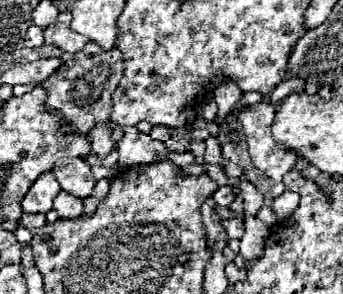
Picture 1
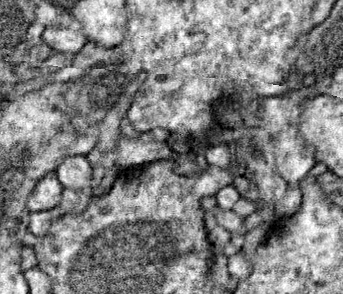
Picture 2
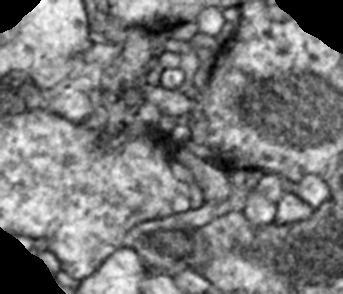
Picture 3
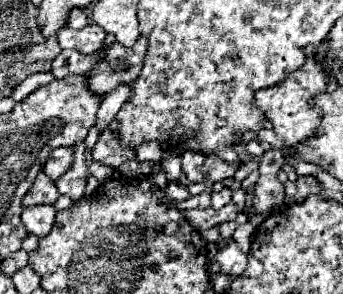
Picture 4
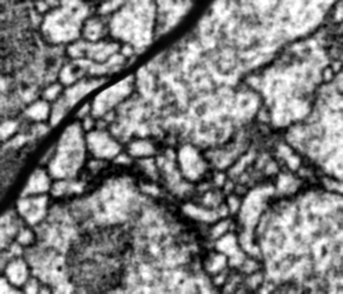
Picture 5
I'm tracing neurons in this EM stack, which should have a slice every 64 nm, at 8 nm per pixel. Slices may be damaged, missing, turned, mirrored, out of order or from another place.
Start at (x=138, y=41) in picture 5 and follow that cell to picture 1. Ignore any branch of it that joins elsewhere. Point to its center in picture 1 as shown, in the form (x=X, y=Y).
(x=96, y=14)

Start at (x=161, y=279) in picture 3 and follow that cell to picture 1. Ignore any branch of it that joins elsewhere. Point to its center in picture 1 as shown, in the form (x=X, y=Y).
(x=60, y=35)

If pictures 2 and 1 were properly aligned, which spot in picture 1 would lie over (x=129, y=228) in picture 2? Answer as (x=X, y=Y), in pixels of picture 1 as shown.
(x=126, y=229)

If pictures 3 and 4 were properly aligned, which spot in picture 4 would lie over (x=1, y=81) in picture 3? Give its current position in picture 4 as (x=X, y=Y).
(x=342, y=68)

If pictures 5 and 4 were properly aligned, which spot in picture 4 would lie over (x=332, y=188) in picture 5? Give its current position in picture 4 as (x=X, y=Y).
(x=340, y=195)

